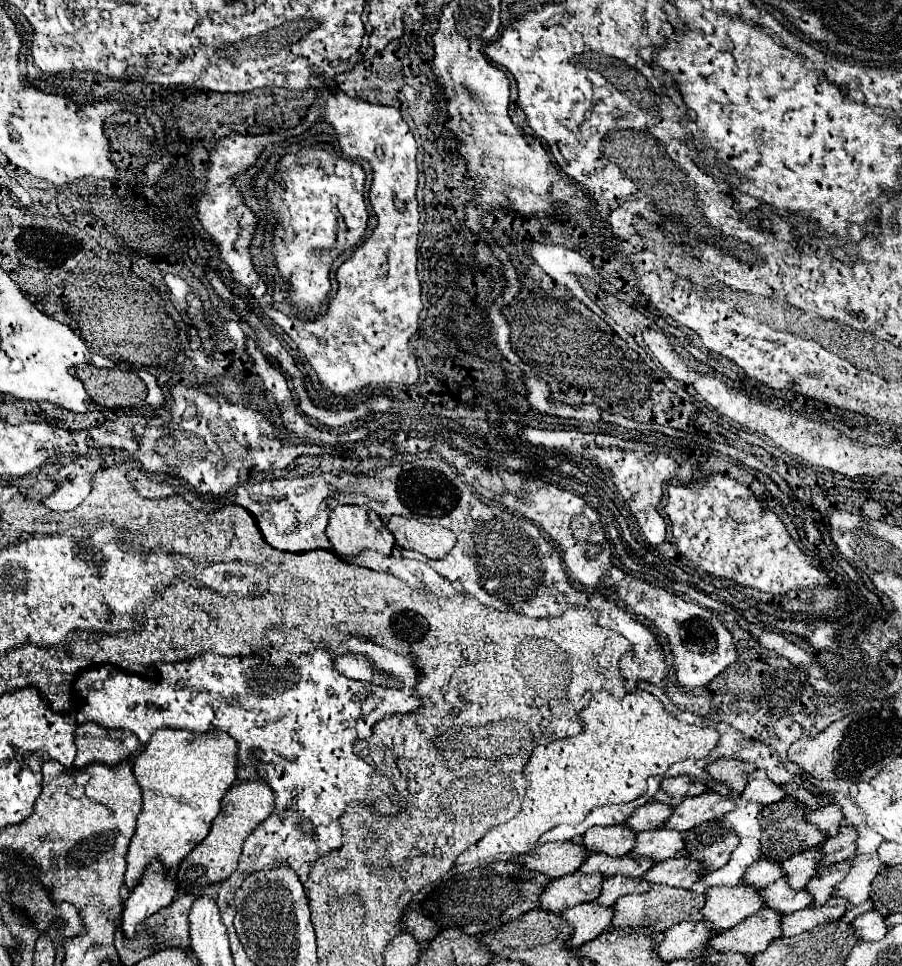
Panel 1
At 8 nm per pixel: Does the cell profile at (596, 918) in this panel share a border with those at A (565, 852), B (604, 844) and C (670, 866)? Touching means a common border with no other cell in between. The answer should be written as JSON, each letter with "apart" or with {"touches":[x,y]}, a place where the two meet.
{"A":"apart","B":"apart","C":"apart"}

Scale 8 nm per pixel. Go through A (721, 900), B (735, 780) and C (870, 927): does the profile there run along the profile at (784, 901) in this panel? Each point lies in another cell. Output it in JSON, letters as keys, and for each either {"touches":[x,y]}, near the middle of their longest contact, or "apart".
{"A":{"touches":[762,897]},"B":"apart","C":"apart"}

